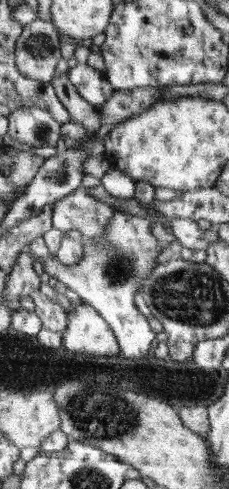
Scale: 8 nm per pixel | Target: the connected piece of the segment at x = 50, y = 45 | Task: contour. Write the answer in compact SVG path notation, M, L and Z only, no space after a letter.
M36 20L25 26L16 44L16 55L17 67L25 77L51 83L55 65L61 59L61 41L54 23Z

